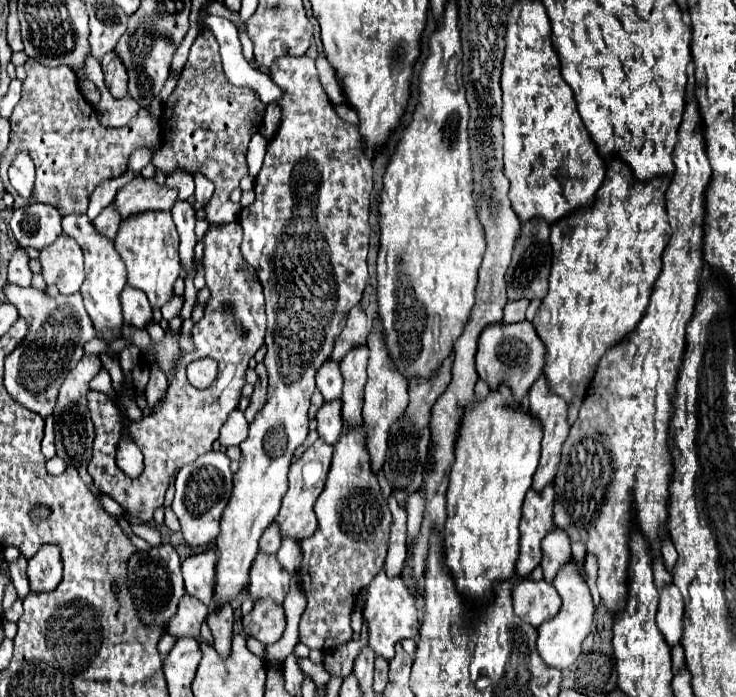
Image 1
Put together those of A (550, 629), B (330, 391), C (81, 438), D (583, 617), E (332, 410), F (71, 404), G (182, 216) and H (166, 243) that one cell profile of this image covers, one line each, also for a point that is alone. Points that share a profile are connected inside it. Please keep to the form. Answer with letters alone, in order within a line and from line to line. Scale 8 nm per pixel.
A D
B
C F
E
G
H

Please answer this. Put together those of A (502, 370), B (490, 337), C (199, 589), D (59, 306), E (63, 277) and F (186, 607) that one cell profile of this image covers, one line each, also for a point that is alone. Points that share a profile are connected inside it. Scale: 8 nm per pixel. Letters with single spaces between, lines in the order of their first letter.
A B
C
D
E
F

